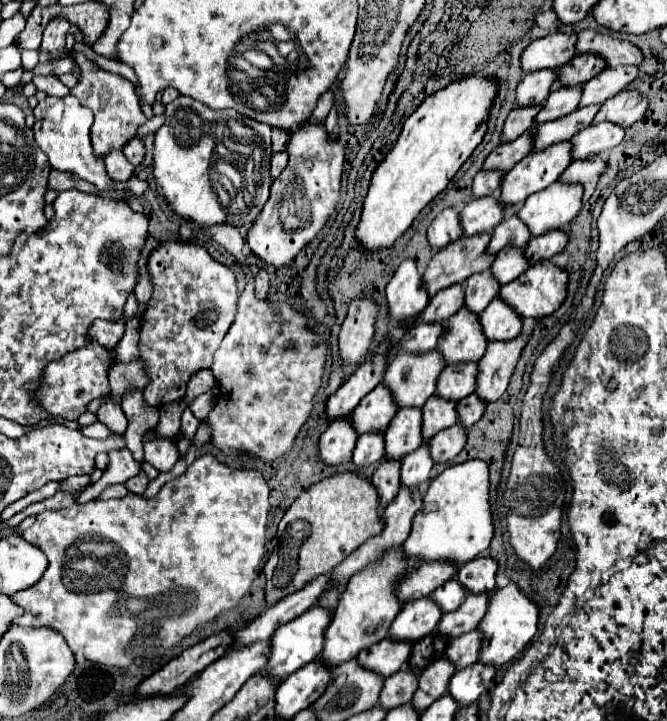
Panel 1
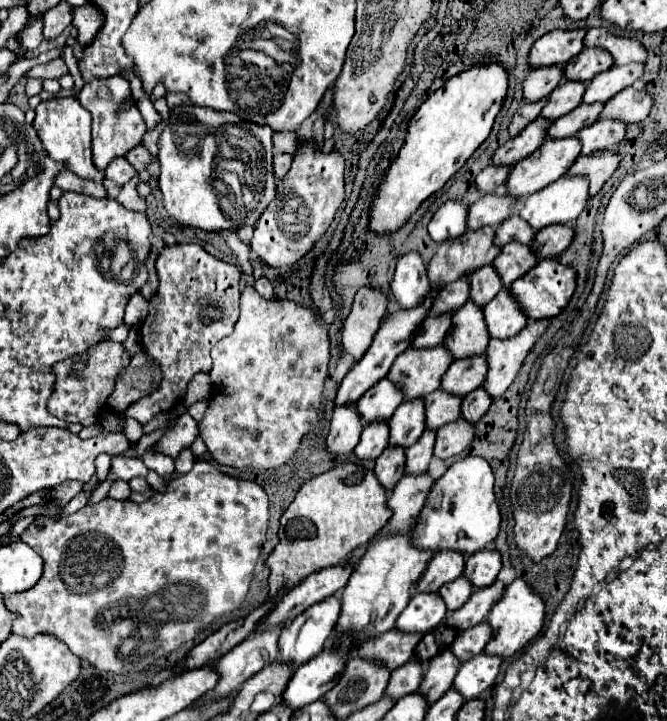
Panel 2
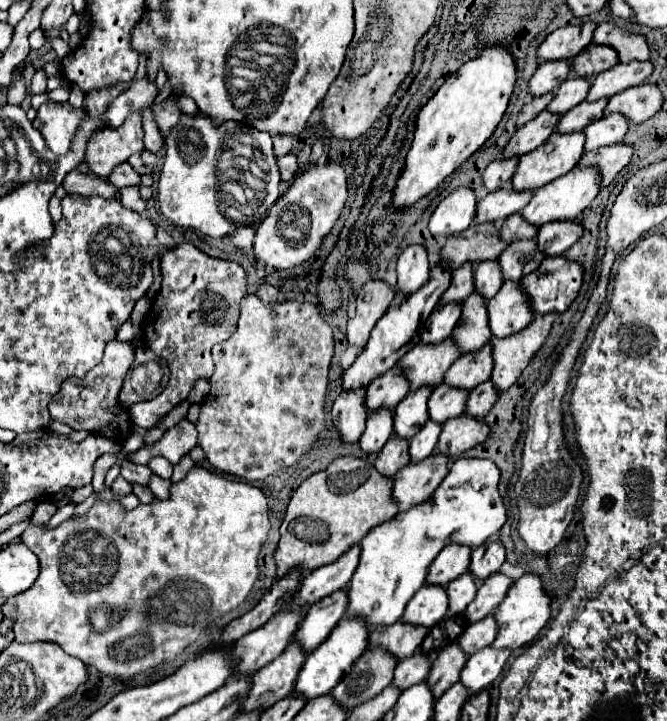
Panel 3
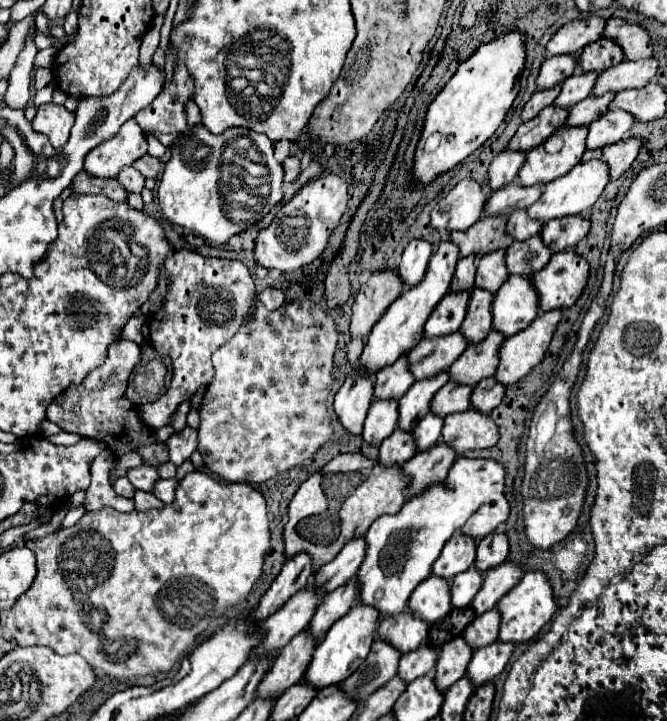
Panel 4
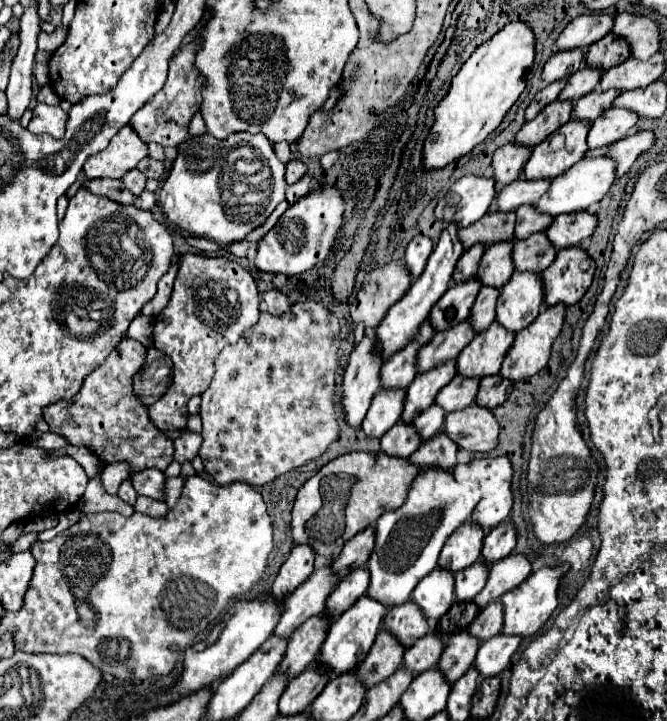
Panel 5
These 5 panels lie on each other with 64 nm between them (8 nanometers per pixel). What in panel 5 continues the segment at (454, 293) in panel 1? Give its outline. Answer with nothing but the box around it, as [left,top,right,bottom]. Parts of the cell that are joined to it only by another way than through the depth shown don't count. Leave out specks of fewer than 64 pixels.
[454,244,486,282]

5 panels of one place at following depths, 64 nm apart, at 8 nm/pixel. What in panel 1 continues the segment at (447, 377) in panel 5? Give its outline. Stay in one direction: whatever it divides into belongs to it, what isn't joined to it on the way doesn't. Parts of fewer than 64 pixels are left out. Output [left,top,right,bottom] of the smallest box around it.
[386,408,422,458]

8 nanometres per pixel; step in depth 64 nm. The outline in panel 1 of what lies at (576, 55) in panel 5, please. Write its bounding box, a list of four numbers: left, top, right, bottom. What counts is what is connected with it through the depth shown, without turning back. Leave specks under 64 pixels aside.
[516,70,558,106]

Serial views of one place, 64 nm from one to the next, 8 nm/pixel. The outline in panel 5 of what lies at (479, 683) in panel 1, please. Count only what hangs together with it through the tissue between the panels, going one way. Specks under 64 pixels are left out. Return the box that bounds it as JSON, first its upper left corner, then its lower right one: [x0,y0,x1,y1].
[474,632,522,676]

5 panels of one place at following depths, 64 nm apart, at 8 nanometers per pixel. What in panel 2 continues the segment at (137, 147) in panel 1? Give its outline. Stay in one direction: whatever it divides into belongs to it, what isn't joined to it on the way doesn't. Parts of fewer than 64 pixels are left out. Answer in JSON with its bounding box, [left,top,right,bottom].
[126,146,152,172]

